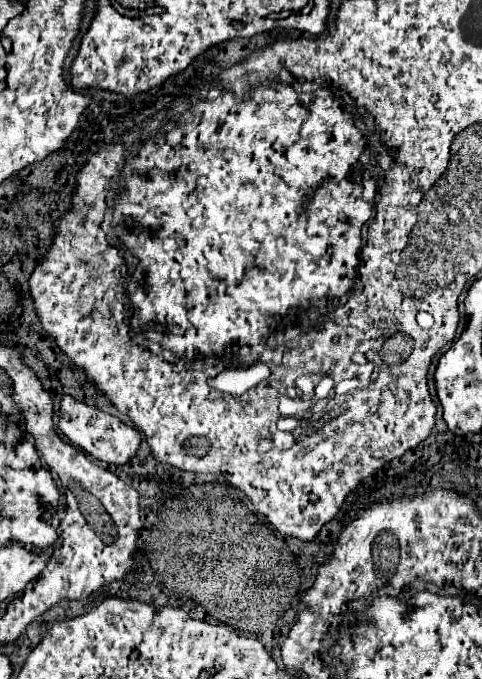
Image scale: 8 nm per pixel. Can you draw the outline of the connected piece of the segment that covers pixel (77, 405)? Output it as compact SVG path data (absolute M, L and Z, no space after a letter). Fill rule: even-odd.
M62 395L58 427L70 439L70 443L82 447L96 459L114 463L114 465L128 463L128 459L136 453L136 449L140 445L140 433L134 427L128 427L126 423L122 423L118 417L114 417L110 413L98 411L96 407L88 407L86 403L74 399L72 395Z

